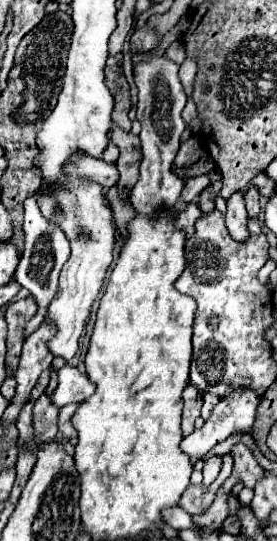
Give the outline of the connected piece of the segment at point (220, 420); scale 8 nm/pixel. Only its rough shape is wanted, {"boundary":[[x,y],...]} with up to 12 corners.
{"boundary":[[236,389],[210,419],[182,439],[190,457],[206,455],[236,431],[250,431],[258,397]]}

